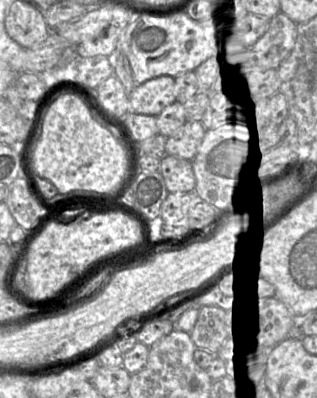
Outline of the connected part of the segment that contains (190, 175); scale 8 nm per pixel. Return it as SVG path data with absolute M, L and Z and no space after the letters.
M166 154L160 160L160 173L169 193L194 191L195 177L191 161Z

